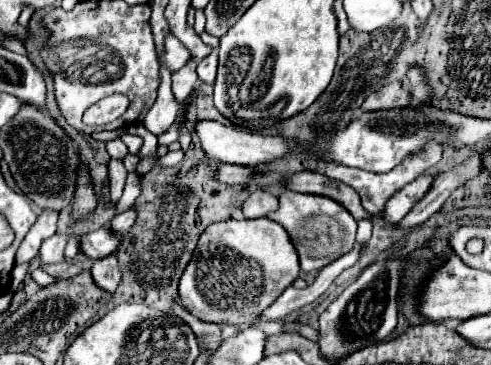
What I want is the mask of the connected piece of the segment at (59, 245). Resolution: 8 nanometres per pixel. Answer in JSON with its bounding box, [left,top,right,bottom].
[39,233,67,265]

